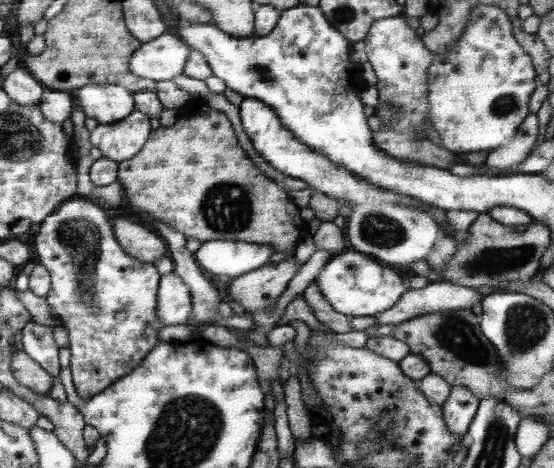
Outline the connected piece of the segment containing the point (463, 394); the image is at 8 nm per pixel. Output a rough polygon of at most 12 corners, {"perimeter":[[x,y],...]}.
{"perimeter":[[450,386],[441,409],[445,425],[465,437],[479,403],[466,387]]}

